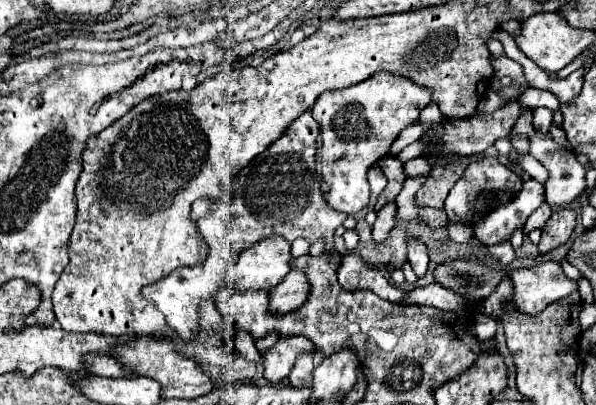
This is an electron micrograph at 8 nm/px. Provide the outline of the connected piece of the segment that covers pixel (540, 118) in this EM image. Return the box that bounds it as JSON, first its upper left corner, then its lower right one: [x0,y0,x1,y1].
[534,107,552,133]

